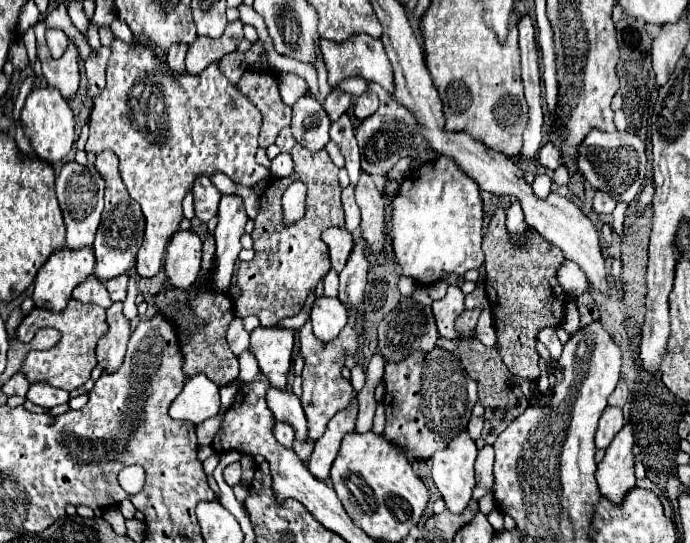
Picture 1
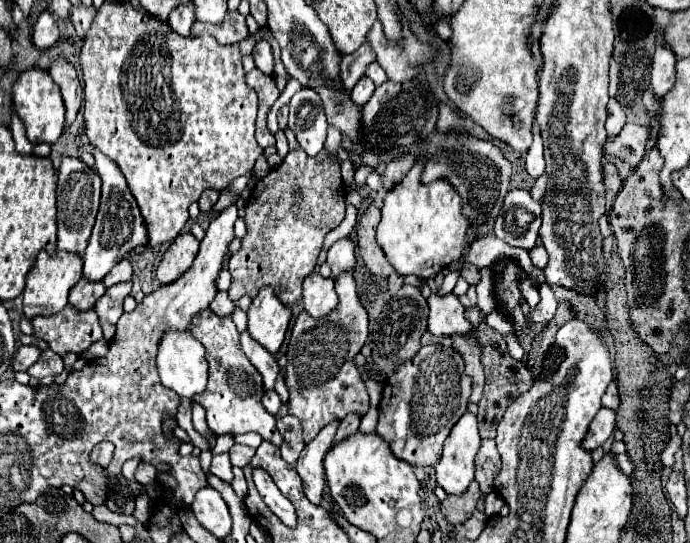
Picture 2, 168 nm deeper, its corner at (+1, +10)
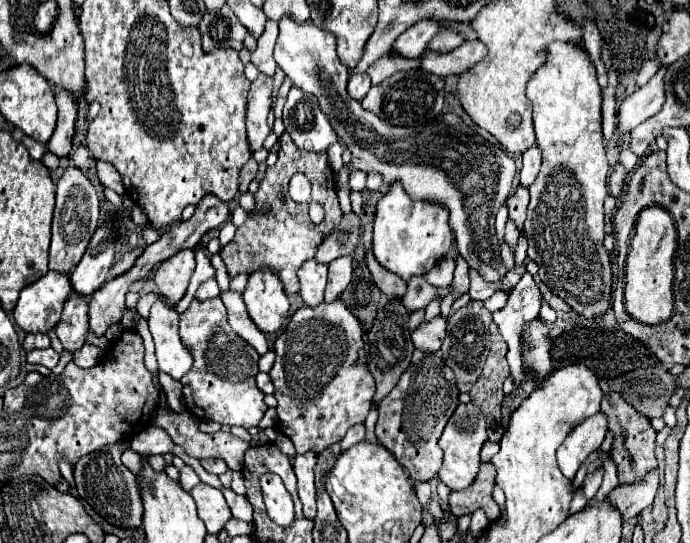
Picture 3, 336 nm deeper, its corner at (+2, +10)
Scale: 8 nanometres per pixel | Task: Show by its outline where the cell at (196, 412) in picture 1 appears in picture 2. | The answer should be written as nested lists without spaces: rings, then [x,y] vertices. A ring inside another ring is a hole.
[[[166,329],[166,333],[162,335],[162,341],[158,343],[156,365],[158,365],[162,385],[176,391],[180,397],[192,399],[192,395],[202,393],[206,389],[208,363],[206,363],[206,357],[204,357],[204,345],[190,331]]]

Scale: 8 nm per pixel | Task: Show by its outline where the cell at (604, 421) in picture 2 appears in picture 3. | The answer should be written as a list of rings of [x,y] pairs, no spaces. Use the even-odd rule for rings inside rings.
[[[597,413],[589,419],[585,419],[573,433],[563,441],[563,445],[557,449],[557,461],[565,477],[573,479],[581,463],[601,447],[607,433],[607,415]]]

